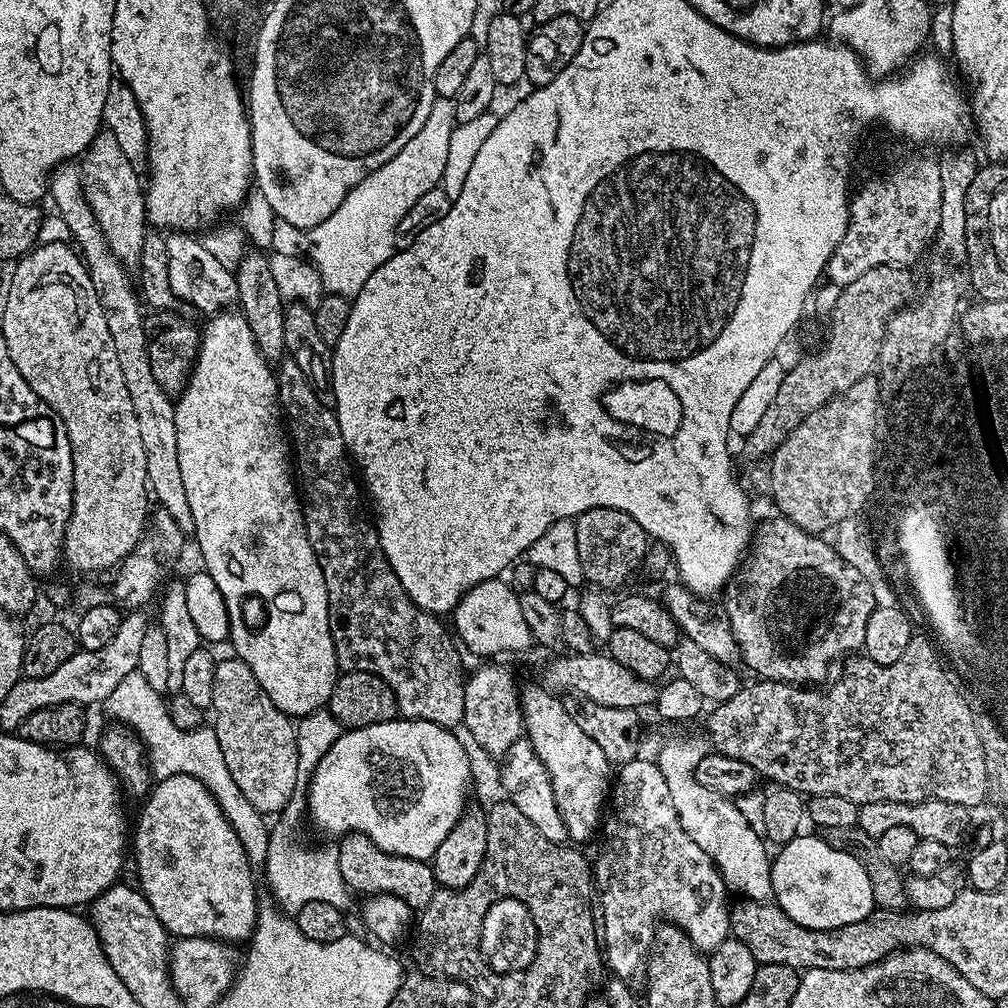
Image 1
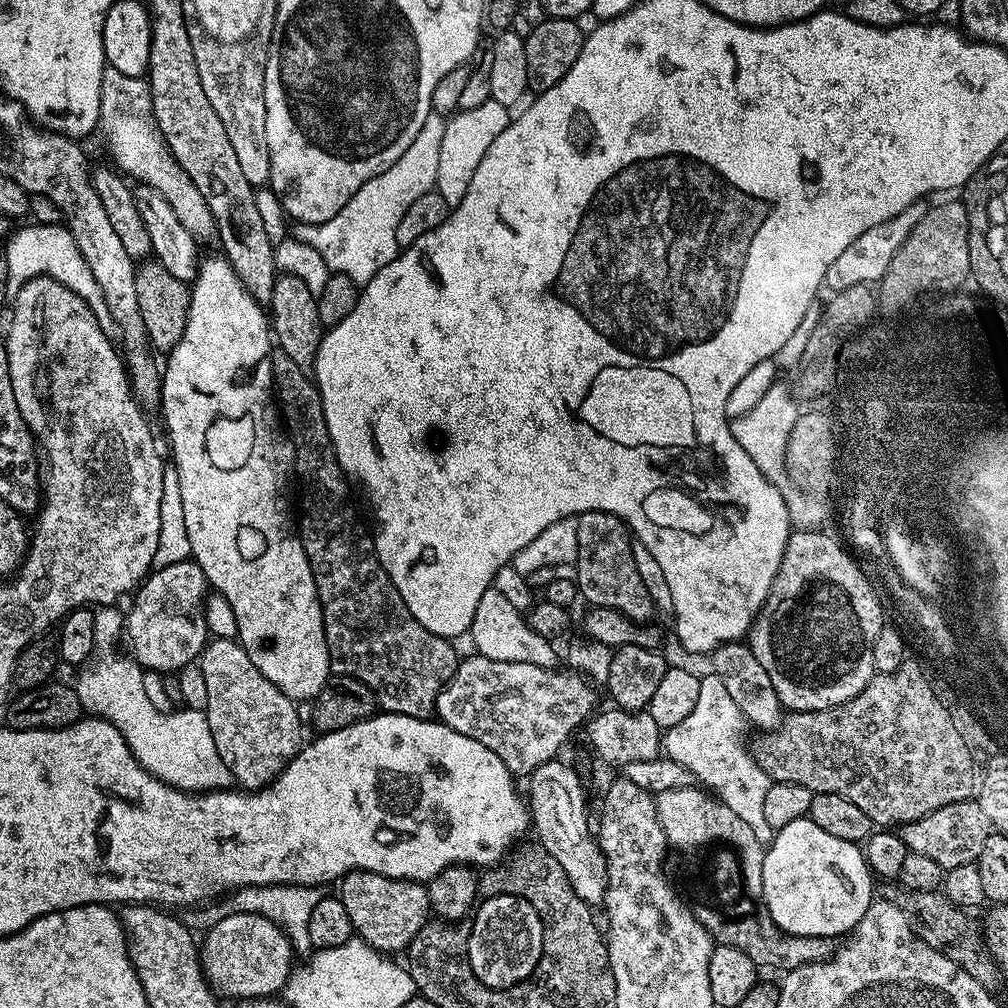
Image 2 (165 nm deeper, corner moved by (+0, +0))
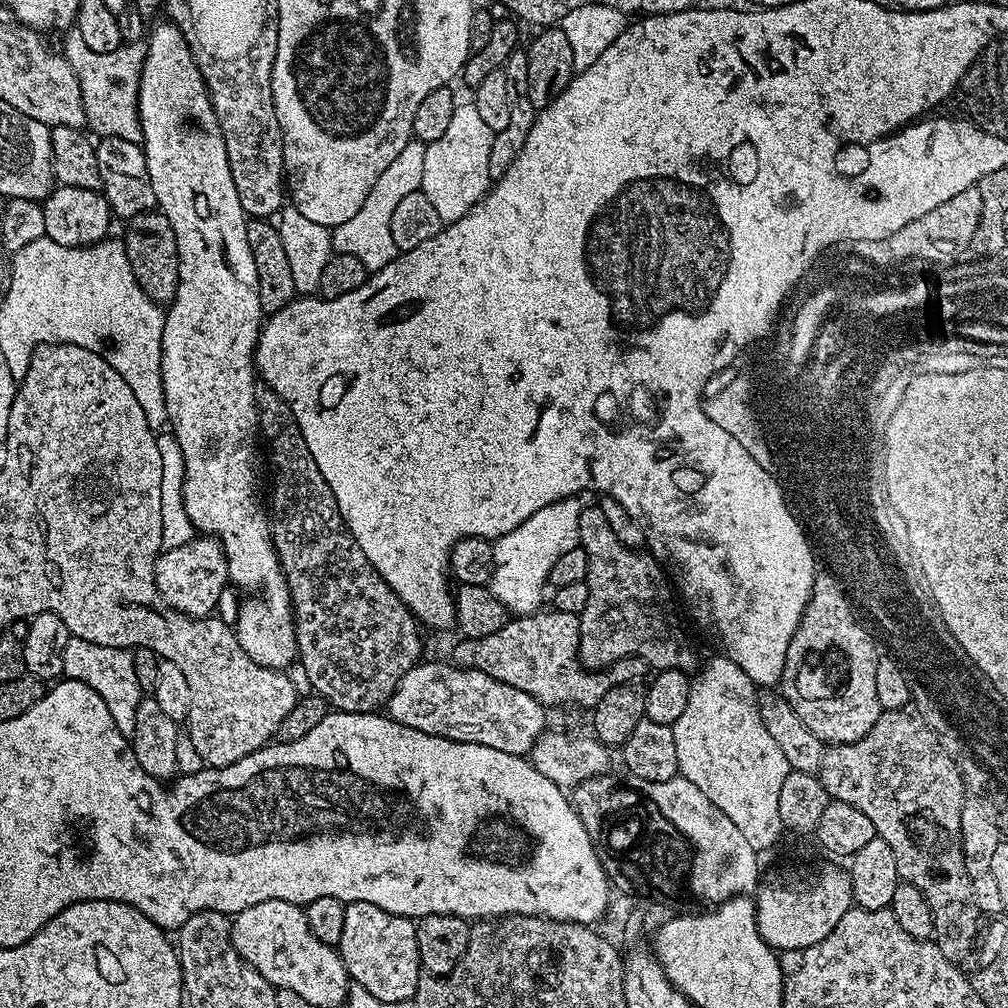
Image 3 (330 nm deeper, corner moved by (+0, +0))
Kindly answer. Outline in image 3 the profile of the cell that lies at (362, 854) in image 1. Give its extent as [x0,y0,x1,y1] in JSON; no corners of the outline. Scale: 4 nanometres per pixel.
[338,900,422,1002]

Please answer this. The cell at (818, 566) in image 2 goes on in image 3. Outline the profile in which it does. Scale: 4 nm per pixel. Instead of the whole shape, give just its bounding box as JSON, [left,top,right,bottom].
[778,575,882,742]

